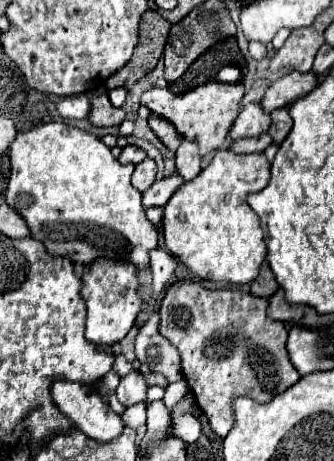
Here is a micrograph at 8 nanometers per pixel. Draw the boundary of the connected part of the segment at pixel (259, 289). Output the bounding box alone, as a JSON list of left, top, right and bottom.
[250,262,278,298]

